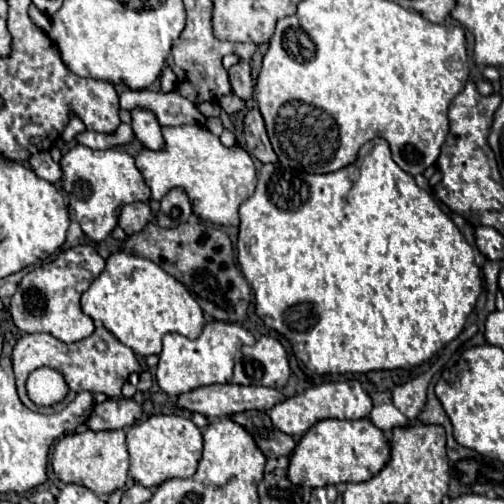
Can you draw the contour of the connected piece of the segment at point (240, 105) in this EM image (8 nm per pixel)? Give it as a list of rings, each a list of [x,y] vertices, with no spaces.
[[[227,94],[227,96],[223,96],[223,100],[219,102],[221,104],[221,108],[231,116],[231,114],[237,114],[237,112],[241,112],[243,108],[245,108],[245,102],[239,98],[239,96],[235,96],[235,94]]]

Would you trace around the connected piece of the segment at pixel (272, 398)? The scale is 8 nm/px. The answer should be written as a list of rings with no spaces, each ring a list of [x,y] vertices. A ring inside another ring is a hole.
[[[213,384],[179,394],[177,406],[189,412],[199,412],[207,418],[219,418],[245,410],[267,410],[281,400],[283,394],[275,388]]]

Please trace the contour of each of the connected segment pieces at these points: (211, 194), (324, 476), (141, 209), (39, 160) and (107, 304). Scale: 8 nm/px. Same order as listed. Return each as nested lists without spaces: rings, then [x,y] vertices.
[[[165,126],[161,130],[165,138],[165,150],[151,152],[143,148],[135,158],[145,184],[151,188],[151,200],[161,200],[171,188],[179,186],[189,194],[195,216],[219,226],[237,226],[237,210],[241,202],[255,192],[257,170],[251,156],[239,146],[225,148],[205,126]]]
[[[369,418],[363,420],[321,420],[311,426],[295,446],[287,478],[297,486],[321,488],[339,482],[365,482],[375,476],[389,456],[385,434],[375,428]]]
[[[145,202],[127,204],[121,208],[121,214],[119,214],[119,226],[125,230],[127,236],[141,232],[151,220],[153,220],[153,214],[149,210],[149,204]]]
[[[39,152],[39,154],[31,156],[29,162],[31,162],[33,172],[35,172],[39,178],[43,178],[43,180],[55,184],[55,186],[61,182],[63,170],[61,170],[59,164],[55,164],[55,162],[51,160],[51,154],[49,154],[49,152]]]
[[[123,250],[107,258],[105,270],[93,280],[89,290],[83,292],[81,308],[93,320],[103,322],[111,334],[139,356],[159,354],[161,338],[167,332],[195,340],[205,326],[203,310],[179,280],[169,276],[155,262]]]

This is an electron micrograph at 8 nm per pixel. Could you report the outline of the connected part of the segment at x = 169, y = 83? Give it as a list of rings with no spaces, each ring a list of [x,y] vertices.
[[[166,67],[161,74],[160,84],[162,92],[170,92],[175,88],[177,78],[170,67]]]

